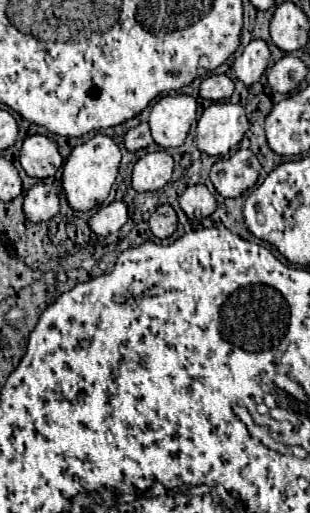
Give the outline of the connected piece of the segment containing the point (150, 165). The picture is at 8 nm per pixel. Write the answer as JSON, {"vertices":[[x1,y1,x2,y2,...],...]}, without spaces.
{"vertices":[[155,151,141,157,133,167,133,189,135,191,157,191,173,173,173,157,167,151]]}

